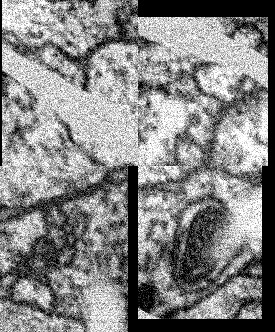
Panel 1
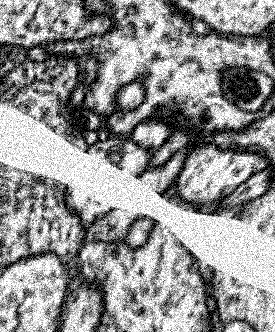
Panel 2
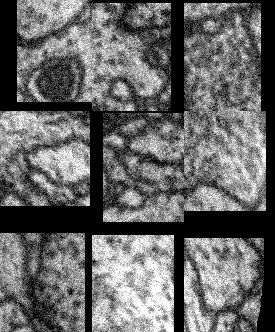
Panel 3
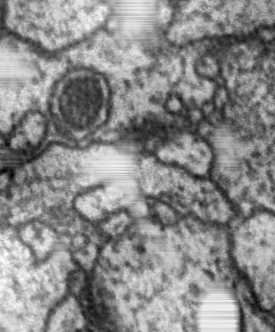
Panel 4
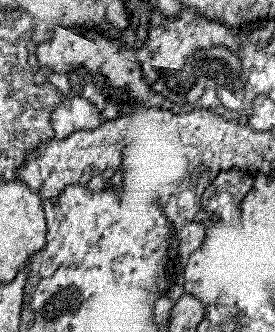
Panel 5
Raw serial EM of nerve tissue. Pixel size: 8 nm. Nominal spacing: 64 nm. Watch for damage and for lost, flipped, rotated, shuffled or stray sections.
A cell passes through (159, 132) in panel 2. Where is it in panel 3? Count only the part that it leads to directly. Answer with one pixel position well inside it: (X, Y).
(131, 128)

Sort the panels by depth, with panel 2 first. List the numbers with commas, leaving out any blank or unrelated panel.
2, 3, 4, 5, 1

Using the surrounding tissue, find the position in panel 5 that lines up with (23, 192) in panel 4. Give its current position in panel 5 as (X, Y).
(240, 148)

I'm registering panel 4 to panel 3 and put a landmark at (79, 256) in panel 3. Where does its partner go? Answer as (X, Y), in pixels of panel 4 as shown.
(133, 264)

